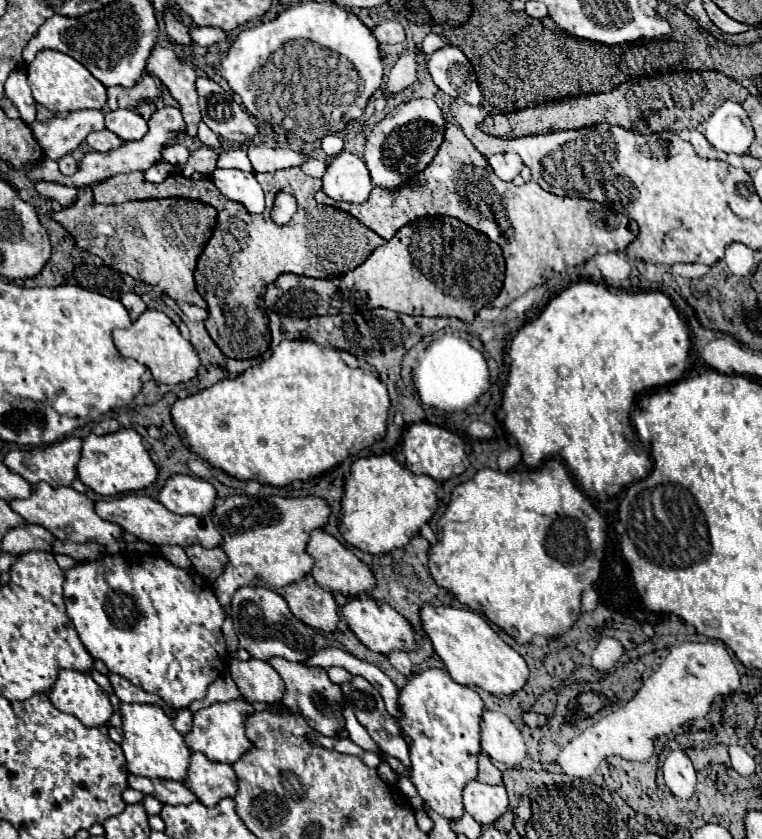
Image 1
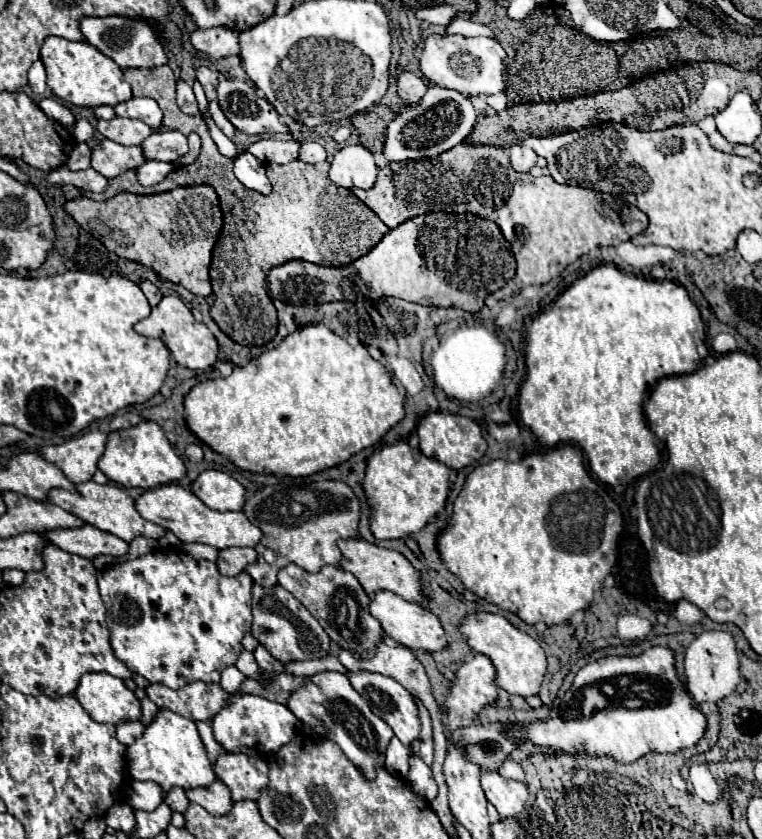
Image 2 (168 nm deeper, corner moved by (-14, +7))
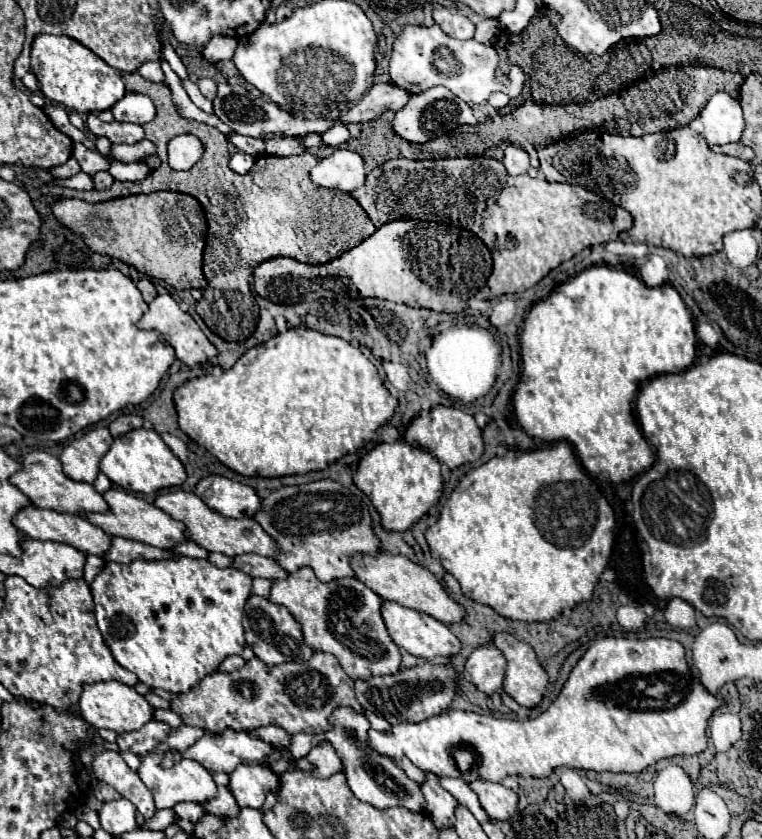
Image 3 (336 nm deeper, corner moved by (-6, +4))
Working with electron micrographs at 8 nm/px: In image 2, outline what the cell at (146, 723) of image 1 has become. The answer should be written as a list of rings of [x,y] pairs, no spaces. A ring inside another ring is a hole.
[[[160,710],[154,718],[154,722],[146,728],[146,732],[128,746],[126,750],[126,762],[132,778],[156,782],[160,784],[164,796],[170,788],[202,788],[210,786],[216,780],[216,772],[206,756],[206,748],[200,740],[200,734],[196,730],[194,720],[184,718],[172,710]]]

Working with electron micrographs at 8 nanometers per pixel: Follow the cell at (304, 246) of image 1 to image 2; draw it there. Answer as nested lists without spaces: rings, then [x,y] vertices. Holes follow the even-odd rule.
[[[168,64],[154,70],[128,68],[124,70],[124,76],[132,86],[134,96],[150,96],[158,102],[160,110],[164,112],[164,128],[174,128],[185,136],[191,132],[198,132],[202,136],[200,158],[190,166],[172,170],[160,184],[148,188],[144,188],[138,182],[136,172],[130,170],[110,180],[102,194],[78,190],[74,186],[64,186],[64,190],[82,194],[90,200],[108,200],[118,192],[156,194],[174,190],[178,186],[210,184],[218,194],[224,216],[224,226],[214,246],[209,270],[216,296],[214,304],[210,306],[210,316],[234,342],[244,346],[262,346],[276,336],[276,308],[266,292],[266,276],[274,266],[298,258],[320,266],[344,266],[368,254],[382,240],[382,236],[390,232],[390,228],[348,188],[340,188],[326,178],[330,162],[306,164],[302,160],[292,160],[290,164],[267,163],[266,174],[272,184],[270,196],[248,190],[232,172],[234,160],[218,152],[204,118],[199,113],[184,114],[176,106],[176,76]]]

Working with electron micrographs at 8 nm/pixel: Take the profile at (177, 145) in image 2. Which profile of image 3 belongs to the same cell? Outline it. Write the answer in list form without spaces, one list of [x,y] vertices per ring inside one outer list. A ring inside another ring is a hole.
[[[142,139],[134,145],[112,145],[112,155],[124,163],[146,163],[150,155],[156,155],[156,145],[148,139]]]

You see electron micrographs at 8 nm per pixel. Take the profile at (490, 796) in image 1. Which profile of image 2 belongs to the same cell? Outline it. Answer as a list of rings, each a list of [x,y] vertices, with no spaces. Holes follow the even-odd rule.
[[[482,772],[482,790],[502,818],[518,816],[528,800],[526,784],[506,780],[498,772]]]

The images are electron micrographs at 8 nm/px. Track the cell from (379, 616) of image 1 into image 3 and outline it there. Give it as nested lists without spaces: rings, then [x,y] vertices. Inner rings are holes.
[[[382,601],[382,619],[386,623],[386,629],[388,629],[388,635],[392,637],[392,641],[416,655],[416,657],[422,657],[422,659],[434,659],[434,657],[452,657],[460,651],[460,641],[458,637],[448,629],[448,625],[440,623],[438,619],[426,615],[426,613],[420,613],[420,611],[414,611],[414,609],[408,609],[408,607],[402,607],[394,601]]]

